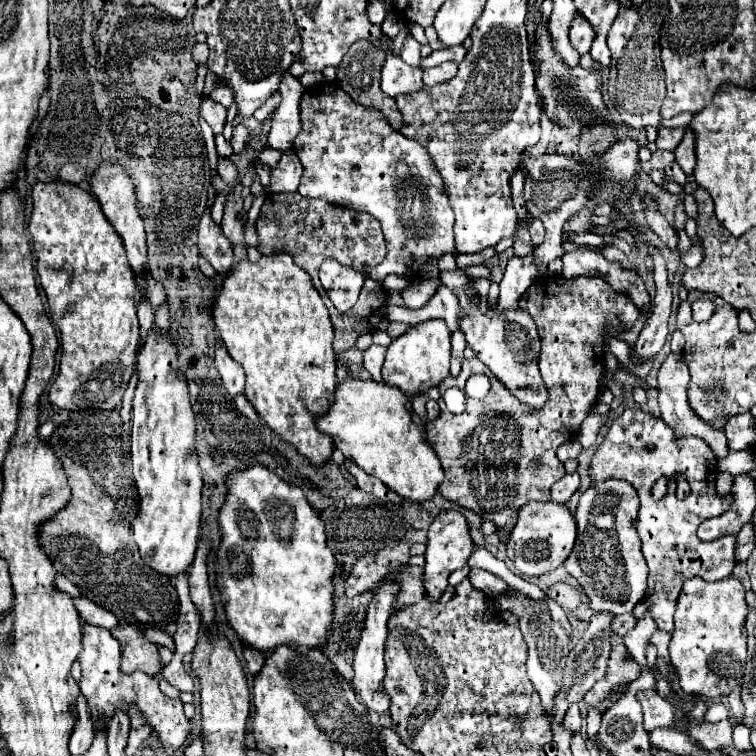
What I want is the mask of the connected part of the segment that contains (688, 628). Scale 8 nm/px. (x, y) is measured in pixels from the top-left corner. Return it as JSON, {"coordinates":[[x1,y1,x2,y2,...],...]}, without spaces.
{"coordinates":[[726,576,716,582,706,582,702,578,690,578,684,582,682,592,678,596,676,614,674,614,674,632,668,644,670,660,678,668,680,686,688,694,702,694,708,698,728,694,734,686,742,682,744,666,746,666,746,590,742,582,734,576]]}

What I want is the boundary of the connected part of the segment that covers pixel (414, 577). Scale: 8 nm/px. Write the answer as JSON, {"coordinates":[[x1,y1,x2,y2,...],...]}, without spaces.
{"coordinates":[[408,564,406,568,400,568,398,572,390,572,390,576,386,576,386,580,398,580,402,584,402,590,400,590,398,600,392,610,398,610,406,604,416,604,426,596,426,588,422,584,422,574,424,574,422,568]]}

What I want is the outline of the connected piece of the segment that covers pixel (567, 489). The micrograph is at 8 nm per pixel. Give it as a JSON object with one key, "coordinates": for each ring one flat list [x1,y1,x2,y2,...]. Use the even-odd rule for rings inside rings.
{"coordinates":[[578,472,564,474,564,476,552,486,552,500,566,504,568,498,578,490,578,486,580,486,580,474,578,474]]}

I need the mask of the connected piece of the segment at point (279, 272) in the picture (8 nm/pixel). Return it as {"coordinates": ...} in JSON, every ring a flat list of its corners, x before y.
{"coordinates":[[284,252,264,256,258,264,242,260,224,276,222,292,214,304,214,320,228,354,242,364,246,372,244,396,256,408,262,422,284,442,294,446,298,454,308,458,314,468,324,468,334,452,334,440,320,432,316,422,328,414,328,408,334,402,334,392,338,386,334,374,336,356,332,350,334,332,328,310,318,290,312,286,308,272,296,266,294,260]]}

